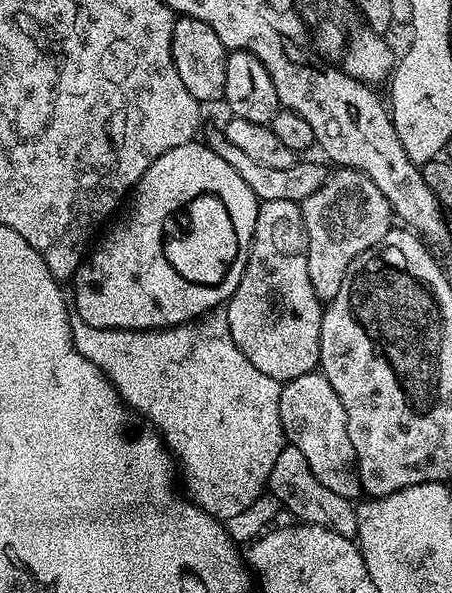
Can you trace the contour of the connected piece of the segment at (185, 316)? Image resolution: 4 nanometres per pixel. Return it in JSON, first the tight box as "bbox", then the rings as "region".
{"bbox":[71,141,259,331],"region":[[[194,141],[175,145],[175,149],[167,149],[158,159],[143,173],[143,177],[131,192],[128,200],[129,212],[125,215],[122,223],[117,223],[101,239],[101,244],[97,248],[92,248],[91,254],[78,267],[71,280],[73,295],[71,291],[71,307],[75,312],[76,318],[81,323],[91,325],[95,329],[102,326],[111,326],[113,329],[123,329],[124,331],[159,331],[167,327],[177,327],[180,323],[189,323],[201,316],[209,314],[210,311],[228,304],[239,281],[243,275],[243,269],[249,256],[249,246],[255,233],[255,217],[257,216],[257,204],[259,200],[251,189],[247,189],[247,181],[219,157],[219,153],[212,151],[204,142]]]}

